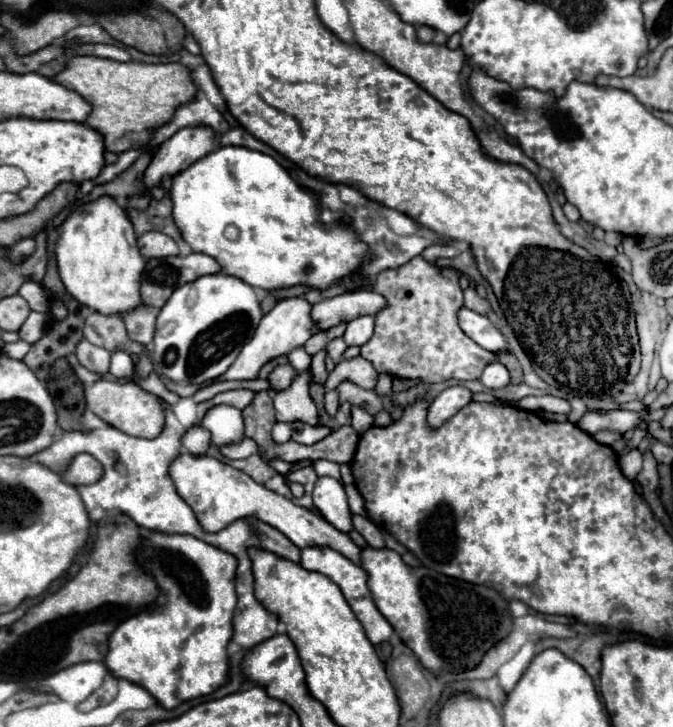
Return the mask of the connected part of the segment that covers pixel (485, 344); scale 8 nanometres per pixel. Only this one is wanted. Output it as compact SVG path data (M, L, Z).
M461 307L457 313L457 321L463 333L483 349L493 353L505 351L505 337L485 315L479 315L467 307Z

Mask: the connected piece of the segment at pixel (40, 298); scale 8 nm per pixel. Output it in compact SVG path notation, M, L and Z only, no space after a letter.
M27 281L27 283L19 289L19 295L29 303L31 311L39 311L39 307L47 307L47 293L45 293L45 289L43 289L41 283Z

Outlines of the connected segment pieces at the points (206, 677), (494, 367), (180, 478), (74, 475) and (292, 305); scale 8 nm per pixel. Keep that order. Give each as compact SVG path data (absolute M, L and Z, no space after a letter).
M151 531L151 535L143 537L133 555L135 563L157 583L159 595L155 603L149 605L149 611L141 611L113 629L105 657L109 673L141 685L165 709L173 709L183 701L213 693L227 681L227 645L231 641L231 617L237 605L235 557L197 537L163 531Z
M493 361L485 367L483 375L481 375L481 383L489 389L501 389L509 385L509 371L505 365L501 365L499 361Z
M181 453L169 465L169 477L171 477L177 493L181 495L181 499L193 509L193 513L197 515L197 519L205 531L215 533L237 519L257 515L257 519L279 529L285 537L289 537L301 549L307 545L327 545L327 547L343 553L347 559L361 563L361 559L359 559L361 549L345 533L337 531L331 523L327 523L323 517L317 517L313 511L297 507L289 499L279 497L277 493L271 493L263 485L255 483L247 473L243 473L215 457Z
M81 453L71 461L63 479L71 485L89 485L89 483L99 481L101 475L103 475L103 465L99 465L95 457Z
M289 297L289 299L281 299L259 323L255 337L243 347L243 351L239 353L239 357L235 359L235 363L227 369L225 375L210 382L229 381L229 379L255 379L259 369L279 357L279 355L287 355L291 349L303 345L309 337L311 337L311 327L313 327L313 319L311 319L311 303L307 303L305 297Z

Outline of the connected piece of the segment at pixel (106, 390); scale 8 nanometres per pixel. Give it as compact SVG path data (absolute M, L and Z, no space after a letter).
M99 379L91 387L85 387L85 403L87 403L87 409L91 409L105 423L109 423L115 429L119 429L127 435L133 435L133 437L153 439L161 433L163 423L165 423L165 411L159 403L159 397L143 391L135 383L121 385L121 383L115 383L115 381Z

